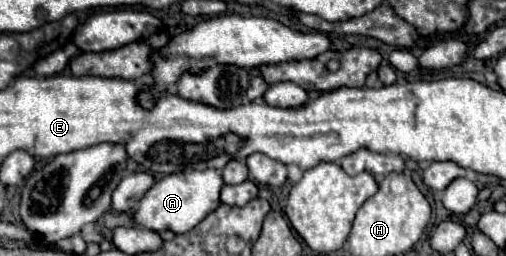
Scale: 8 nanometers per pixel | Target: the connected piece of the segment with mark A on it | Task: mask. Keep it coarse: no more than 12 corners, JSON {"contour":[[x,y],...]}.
{"contour":[[217,170],[169,174],[145,192],[133,222],[189,232],[219,200]]}

